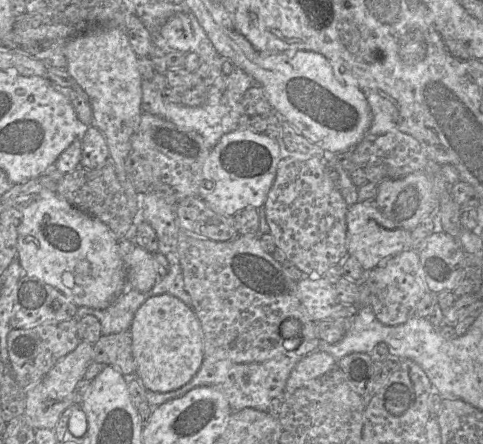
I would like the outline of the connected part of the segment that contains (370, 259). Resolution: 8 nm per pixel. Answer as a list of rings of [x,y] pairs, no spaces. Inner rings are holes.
[[[357,202],[347,209],[347,252],[355,257],[364,271],[382,266],[397,254],[412,249],[411,233],[385,217],[374,203]]]

